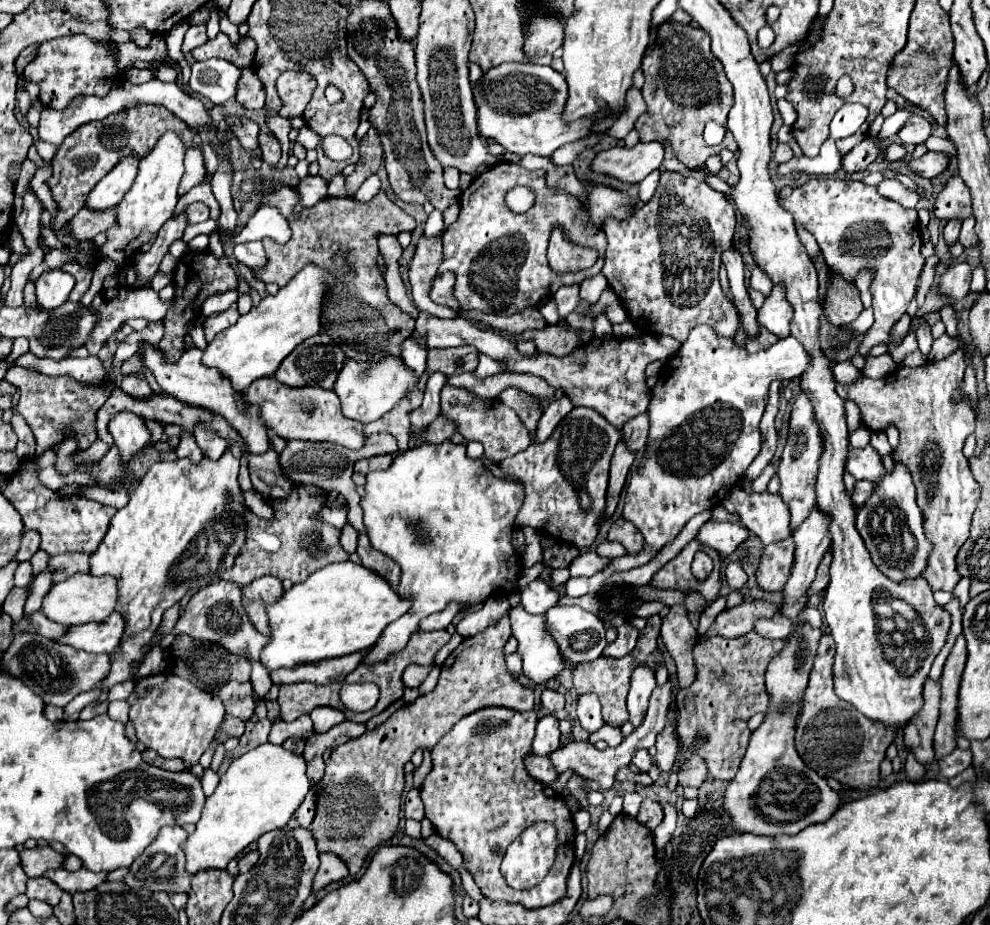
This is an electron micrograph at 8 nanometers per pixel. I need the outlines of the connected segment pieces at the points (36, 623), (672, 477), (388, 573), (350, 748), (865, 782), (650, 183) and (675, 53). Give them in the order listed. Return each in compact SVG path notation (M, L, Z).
M37 611L31 617L23 617L19 625L13 625L13 633L19 633L19 631L29 631L29 633L33 631L33 633L39 633L43 637L49 637L49 639L57 641L67 633L67 627L47 619L41 611Z
M707 325L693 329L693 333L689 333L689 341L685 341L685 345L681 345L681 349L659 371L659 381L651 391L651 403L647 409L651 417L651 429L645 447L645 465L633 473L627 487L623 517L643 533L645 553L641 553L641 557L611 559L605 569L601 569L593 577L571 577L565 583L565 595L581 597L587 593L595 593L613 573L629 571L633 567L649 563L651 557L655 557L657 549L671 543L693 515L721 505L727 493L745 475L751 461L759 455L759 421L765 411L771 381L781 377L797 377L807 371L809 365L809 351L791 335L777 341L765 351L749 355L733 339L717 337Z
M359 533L359 543L357 543L357 555L361 557L361 563L369 569L377 569L377 573L381 573L381 577L385 577L393 587L397 587L399 583L399 565L385 553L375 551L369 545L369 539L365 533Z
M505 615L499 623L487 627L483 633L477 633L475 637L463 639L463 643L447 657L447 661L441 665L441 675L437 681L437 687L427 693L417 697L417 701L403 705L397 709L385 723L381 723L373 731L365 731L357 739L349 739L343 743L337 751L325 759L325 775L321 777L315 787L319 787L317 799L315 799L315 819L311 823L313 837L317 841L319 853L335 853L341 857L349 869L351 875L357 875L365 857L369 851L377 845L383 845L399 825L399 813L401 813L401 793L405 787L403 779L403 767L409 763L411 755L417 749L433 749L439 739L463 717L475 713L477 709L485 707L511 707L513 711L531 711L533 709L533 693L525 687L521 687L507 671L505 667L505 655L503 655L503 645L511 637L511 625L509 617Z
M831 635L821 637L819 649L803 697L803 717L797 725L797 753L821 777L833 777L855 789L873 789L879 783L879 763L887 747L895 741L895 731L879 721L861 715L851 703L839 699L833 691L835 641Z
M653 171L649 177L645 177L641 183L639 183L639 199L641 201L649 201L653 197L653 193L657 191L657 185L659 185L659 177L661 177L661 171Z
M663 23L657 27L659 35L653 51L643 59L643 97L647 101L647 113L635 123L641 141L671 141L677 159L693 169L705 165L707 157L717 155L721 149L737 151L737 143L731 133L725 133L723 143L709 147L703 141L703 127L707 121L725 125L727 113L733 107L733 89L725 79L721 63L709 49L709 37L701 29L681 23Z

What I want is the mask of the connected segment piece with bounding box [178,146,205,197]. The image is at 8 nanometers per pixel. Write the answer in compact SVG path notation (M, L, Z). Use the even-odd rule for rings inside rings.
M194 146L186 150L184 158L185 172L178 188L179 197L187 193L188 182L196 182L196 176L204 176L205 166L203 159L199 147Z

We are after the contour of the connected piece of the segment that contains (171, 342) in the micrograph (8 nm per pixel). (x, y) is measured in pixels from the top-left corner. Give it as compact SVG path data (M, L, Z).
M187 253L175 273L173 273L173 283L175 283L175 303L169 309L169 313L165 315L165 337L159 341L159 349L169 357L169 361L177 361L177 357L183 351L183 339L185 339L185 323L199 317L201 311L201 303L205 301L203 297L217 293L217 291L227 291L227 289L237 289L237 277L235 271L229 267L229 261L223 259L215 259L213 255L207 253Z

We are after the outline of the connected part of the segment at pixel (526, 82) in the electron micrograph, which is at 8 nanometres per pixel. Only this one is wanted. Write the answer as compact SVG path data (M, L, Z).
M501 63L481 77L477 83L475 101L477 101L477 123L483 139L493 137L507 151L517 155L553 155L565 143L573 143L591 133L595 121L605 119L607 103L601 105L599 115L583 117L577 121L565 121L565 103L567 103L567 81L551 65L529 65L529 63Z

